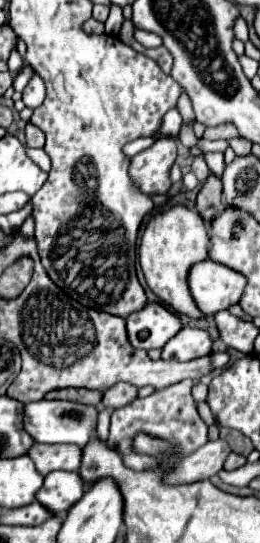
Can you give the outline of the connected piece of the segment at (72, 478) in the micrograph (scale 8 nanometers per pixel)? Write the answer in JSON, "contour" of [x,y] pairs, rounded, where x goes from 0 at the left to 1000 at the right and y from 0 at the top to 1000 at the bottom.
{"contour":[[[192,869],[169,880],[138,921],[208,950],[246,950],[323,910],[323,888],[300,869]]]}

